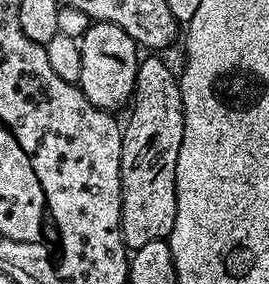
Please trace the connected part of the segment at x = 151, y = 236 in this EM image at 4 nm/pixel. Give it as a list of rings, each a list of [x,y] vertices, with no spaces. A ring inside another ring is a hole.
[[[150,54],[150,56],[141,61],[136,74],[136,82],[134,83],[134,94],[132,97],[132,105],[134,109],[130,112],[130,117],[124,120],[122,130],[122,153],[120,154],[120,174],[122,175],[122,237],[126,243],[127,249],[133,250],[140,246],[148,246],[148,242],[156,242],[157,240],[166,240],[169,237],[172,226],[176,222],[176,166],[180,158],[180,142],[184,142],[184,102],[182,101],[182,85],[179,77],[161,60],[161,55]]]

